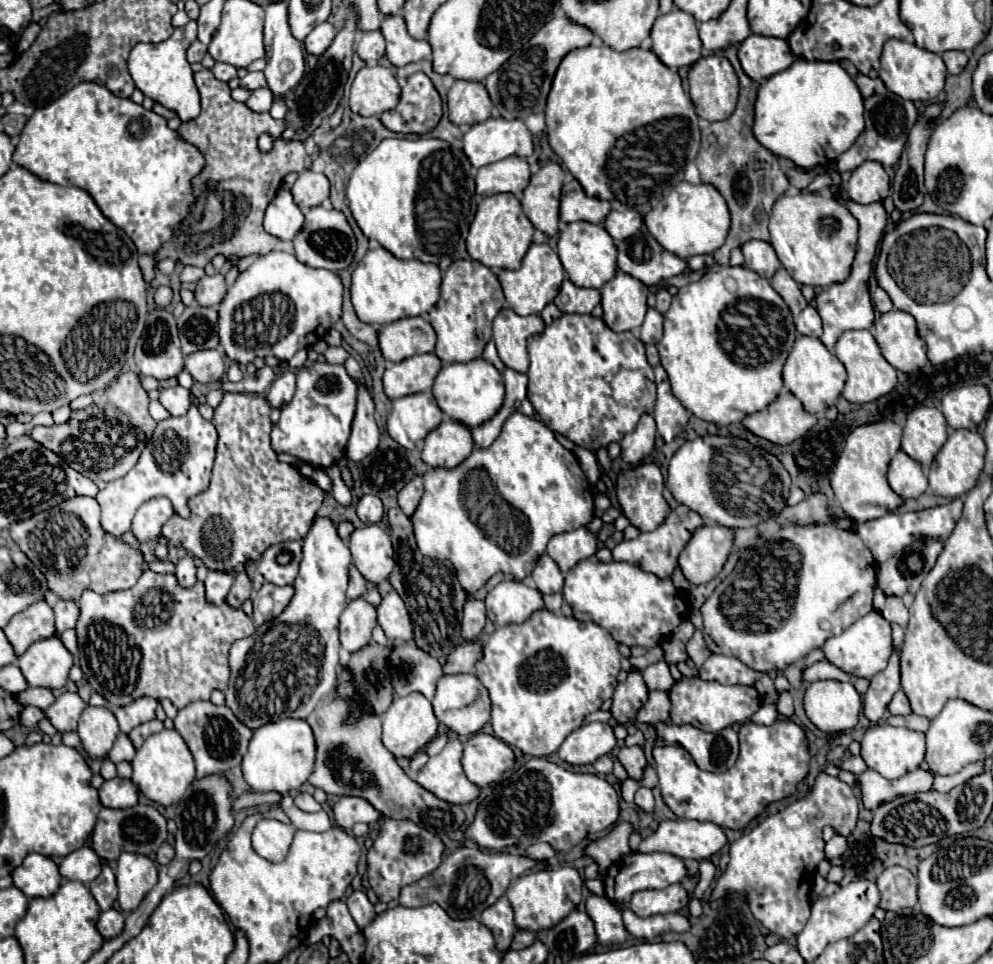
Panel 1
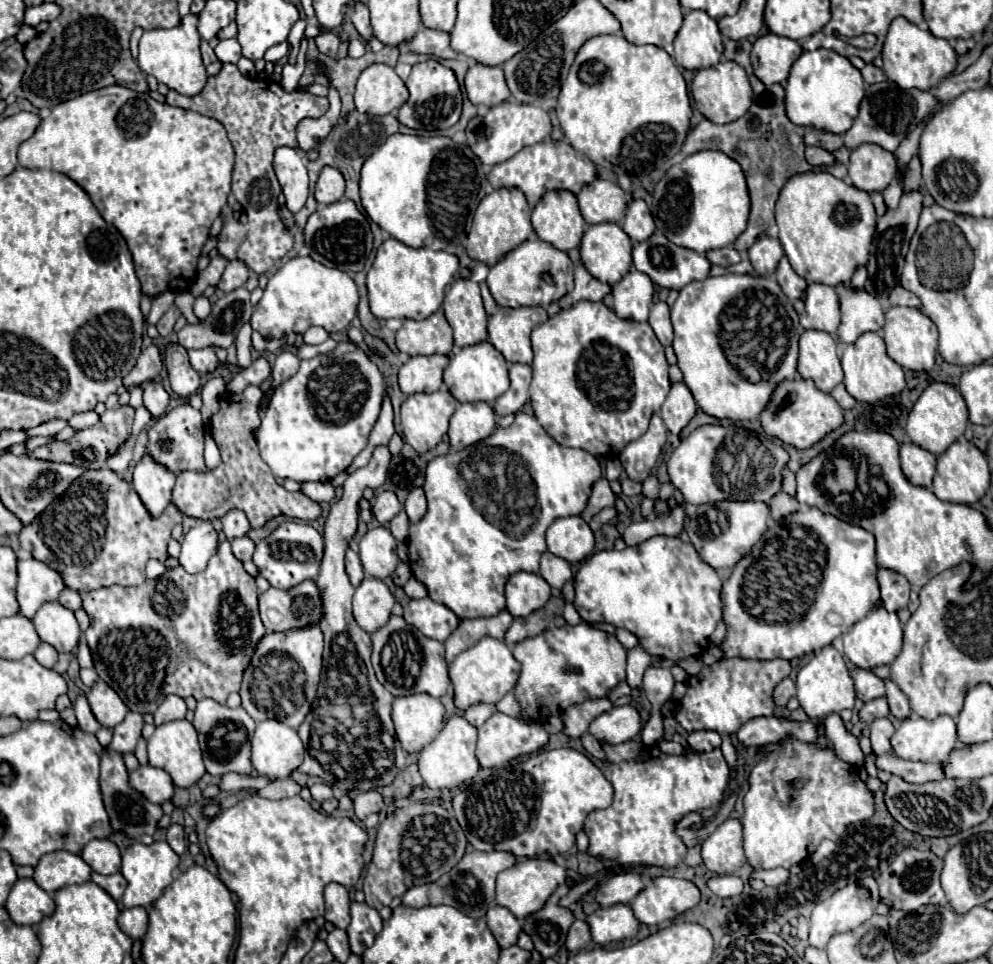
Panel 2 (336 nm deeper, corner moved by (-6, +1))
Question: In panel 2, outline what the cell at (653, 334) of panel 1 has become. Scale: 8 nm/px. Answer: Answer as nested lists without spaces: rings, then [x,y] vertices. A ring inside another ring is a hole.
[[[654,303],[650,309],[650,327],[654,329],[658,341],[668,347],[672,345],[672,325],[670,325],[670,307],[666,303]]]

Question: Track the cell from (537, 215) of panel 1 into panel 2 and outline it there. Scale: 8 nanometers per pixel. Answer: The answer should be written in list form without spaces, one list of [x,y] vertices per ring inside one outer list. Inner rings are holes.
[[[566,189],[544,193],[532,211],[532,227],[542,241],[560,251],[578,247],[584,233],[584,219],[578,211],[576,197]]]

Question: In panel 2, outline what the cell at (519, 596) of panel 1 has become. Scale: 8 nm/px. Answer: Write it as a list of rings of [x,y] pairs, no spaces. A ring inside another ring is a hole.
[[[520,571],[506,583],[506,609],[512,617],[526,617],[542,609],[548,597],[552,597],[552,589],[540,575]]]

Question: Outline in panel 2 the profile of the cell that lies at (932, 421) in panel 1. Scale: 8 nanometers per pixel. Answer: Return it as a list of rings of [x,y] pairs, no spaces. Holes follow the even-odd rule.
[[[932,383],[912,407],[905,429],[912,443],[938,455],[938,453],[944,453],[948,445],[952,445],[964,433],[966,423],[968,423],[968,409],[960,391],[946,383]]]

